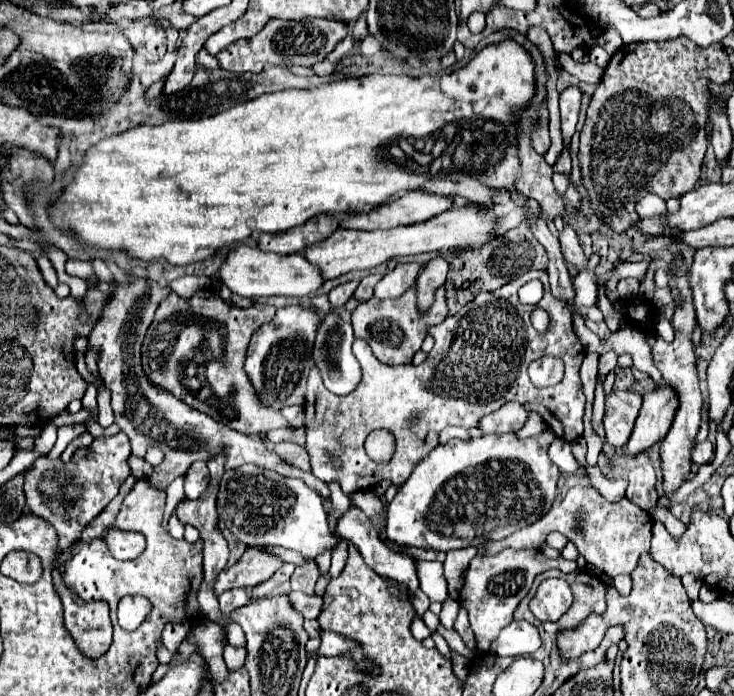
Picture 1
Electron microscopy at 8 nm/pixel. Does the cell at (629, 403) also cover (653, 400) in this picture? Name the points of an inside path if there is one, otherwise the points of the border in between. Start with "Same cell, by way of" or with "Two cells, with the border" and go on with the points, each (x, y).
Two cells, with the border (624, 448), (630, 440), (630, 435), (634, 430), (636, 419), (642, 408), (642, 391)

